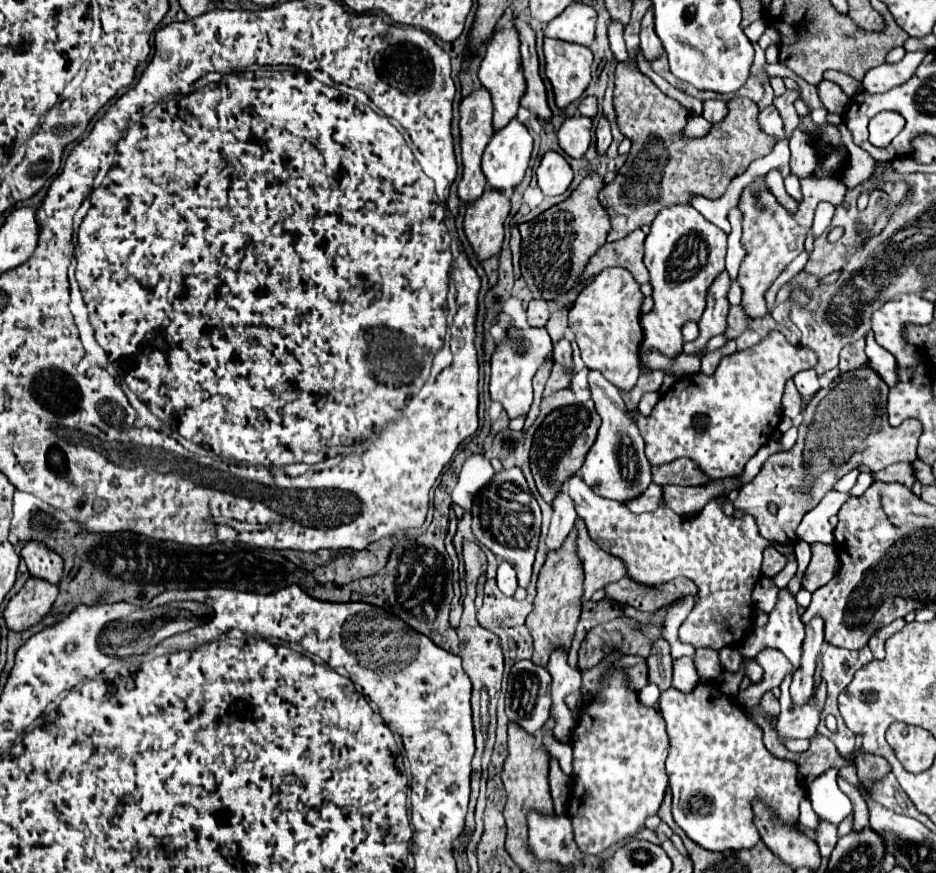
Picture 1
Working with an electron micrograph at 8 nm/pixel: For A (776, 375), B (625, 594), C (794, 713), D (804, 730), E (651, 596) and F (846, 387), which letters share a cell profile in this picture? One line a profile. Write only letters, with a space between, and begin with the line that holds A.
A
B E
C D
F

